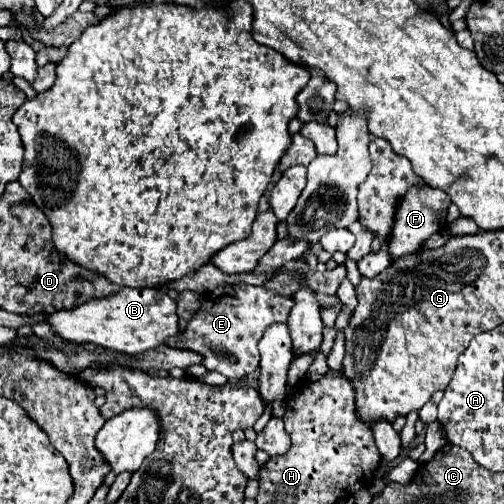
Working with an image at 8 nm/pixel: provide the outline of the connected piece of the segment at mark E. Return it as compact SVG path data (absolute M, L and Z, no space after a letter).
M235 284L233 294L217 294L211 298L205 296L203 306L189 320L185 332L169 338L165 344L203 354L203 366L207 370L223 374L229 382L237 382L259 366L257 342L261 340L267 326L275 322L287 322L291 306L291 296L275 294L263 286Z

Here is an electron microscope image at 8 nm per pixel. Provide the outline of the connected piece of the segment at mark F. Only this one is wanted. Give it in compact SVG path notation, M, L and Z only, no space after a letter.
M423 184L423 186L411 186L411 190L407 190L405 198L399 198L399 206L395 206L395 222L393 222L391 240L389 240L391 258L397 260L399 256L417 252L421 248L421 244L433 232L445 230L445 226L447 226L445 214L447 214L449 204L451 204L449 194L443 192L443 190L439 190L439 188L429 188L427 184Z

